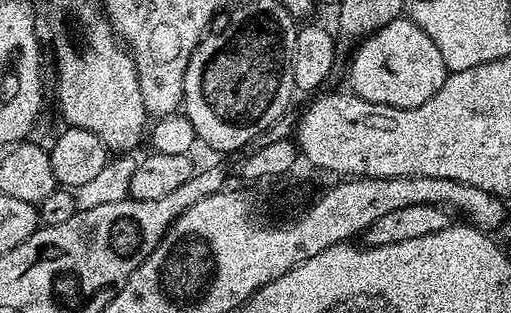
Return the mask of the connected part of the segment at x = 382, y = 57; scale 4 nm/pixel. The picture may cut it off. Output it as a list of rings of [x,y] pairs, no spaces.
[[[409,18],[388,22],[378,32],[372,32],[361,41],[350,64],[350,84],[354,95],[368,102],[393,108],[418,108],[444,86],[448,69],[436,42],[420,25]]]

